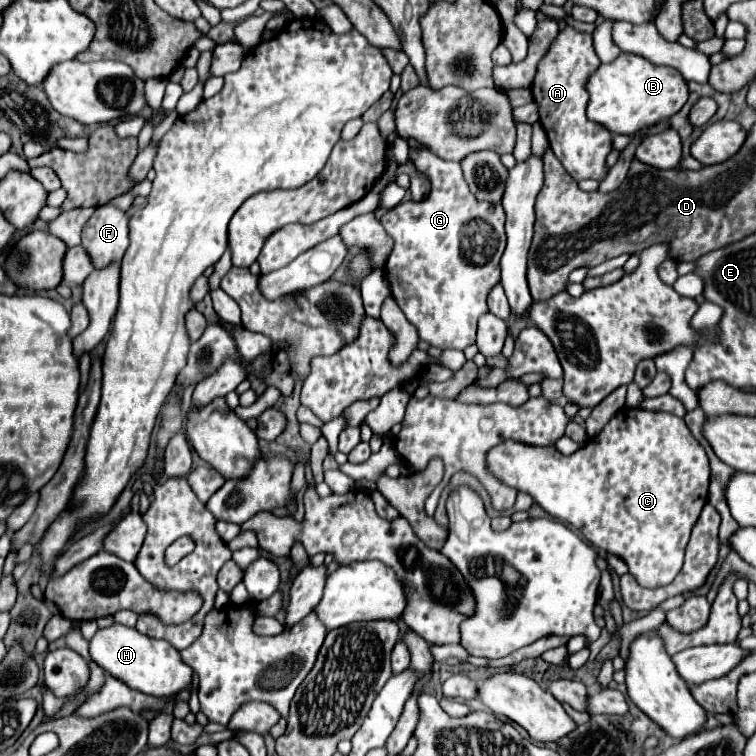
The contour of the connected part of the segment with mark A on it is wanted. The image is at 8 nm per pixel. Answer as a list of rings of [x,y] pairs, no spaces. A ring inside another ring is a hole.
[[[567,25],[563,31],[559,31],[557,39],[551,43],[547,57],[539,61],[537,75],[531,85],[533,101],[539,109],[539,121],[547,133],[549,147],[553,149],[555,157],[563,163],[565,171],[575,179],[595,179],[601,181],[607,175],[605,159],[611,151],[611,139],[613,135],[607,133],[601,125],[595,125],[587,119],[587,77],[601,65],[595,47],[593,37],[589,33],[581,33]]]

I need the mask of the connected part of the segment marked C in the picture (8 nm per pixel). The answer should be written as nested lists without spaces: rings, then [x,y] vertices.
[[[623,407],[599,435],[573,455],[563,455],[555,447],[503,441],[487,453],[487,463],[493,475],[517,491],[529,493],[551,517],[579,529],[597,549],[623,559],[641,587],[661,587],[677,577],[691,529],[707,503],[709,459],[685,421],[669,413]]]

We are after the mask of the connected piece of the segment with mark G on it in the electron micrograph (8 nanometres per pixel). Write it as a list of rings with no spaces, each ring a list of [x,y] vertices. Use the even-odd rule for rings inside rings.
[[[409,151],[409,157],[413,161],[413,165],[417,167],[417,171],[425,173],[431,181],[431,191],[425,199],[421,201],[405,201],[405,203],[399,203],[397,207],[393,207],[391,211],[387,211],[383,217],[381,217],[381,223],[383,227],[387,229],[387,233],[395,239],[395,249],[391,251],[387,263],[385,263],[385,273],[387,273],[387,279],[389,279],[389,285],[391,285],[391,295],[395,299],[395,303],[401,307],[401,311],[405,313],[405,317],[409,319],[409,323],[413,323],[417,327],[417,333],[419,333],[419,339],[421,341],[427,341],[431,347],[439,347],[439,349],[465,349],[469,345],[475,343],[475,333],[477,333],[477,319],[487,313],[487,295],[489,291],[499,283],[499,261],[501,261],[501,255],[505,251],[505,211],[501,207],[501,203],[487,203],[487,201],[479,201],[471,195],[465,179],[463,179],[463,173],[461,173],[461,165],[455,163],[455,161],[443,161],[439,157],[435,157],[431,151]]]

